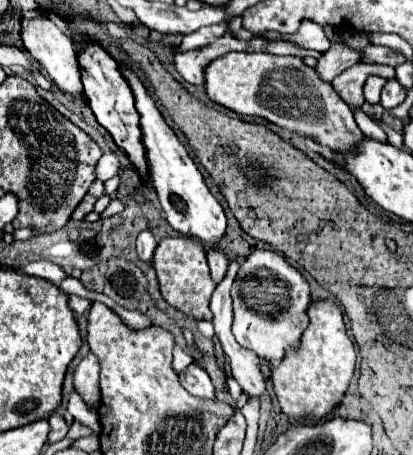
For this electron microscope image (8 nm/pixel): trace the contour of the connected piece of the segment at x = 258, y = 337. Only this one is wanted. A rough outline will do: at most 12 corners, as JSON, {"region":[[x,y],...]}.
{"region":[[253,251],[231,287],[233,335],[261,359],[297,347],[309,283]]}

